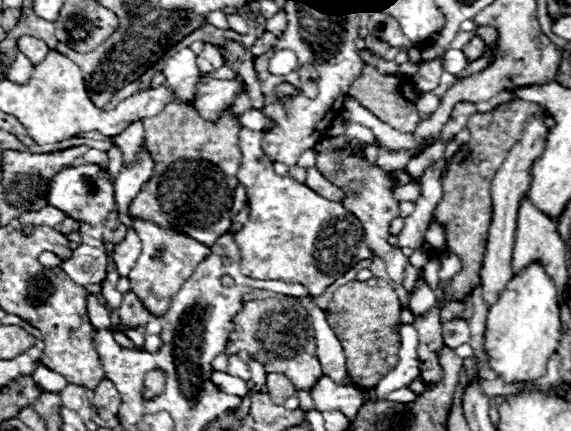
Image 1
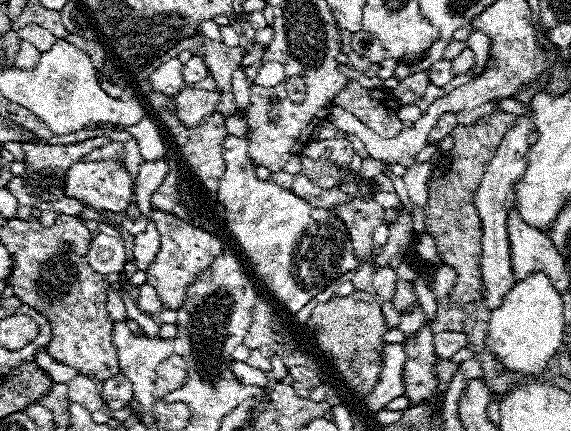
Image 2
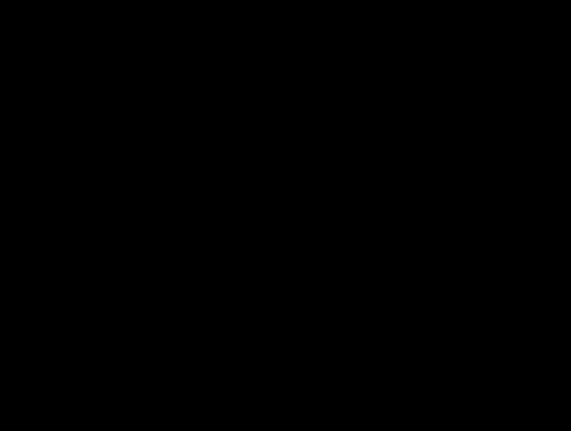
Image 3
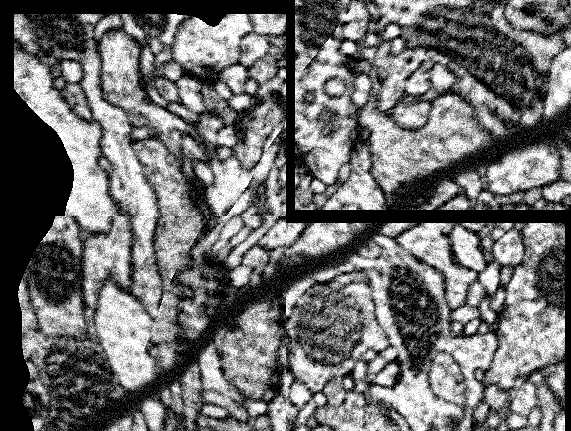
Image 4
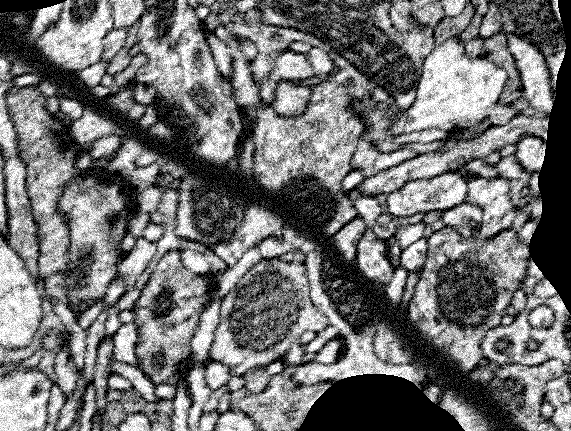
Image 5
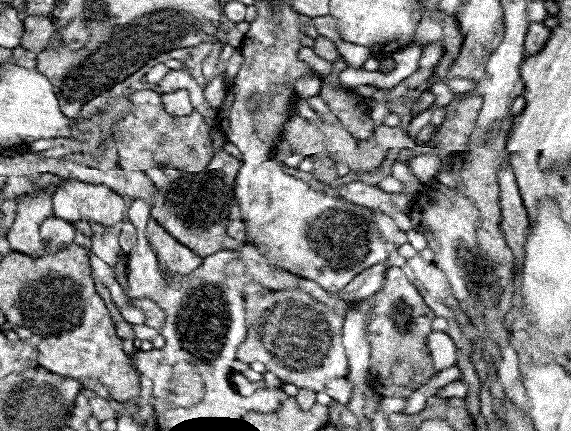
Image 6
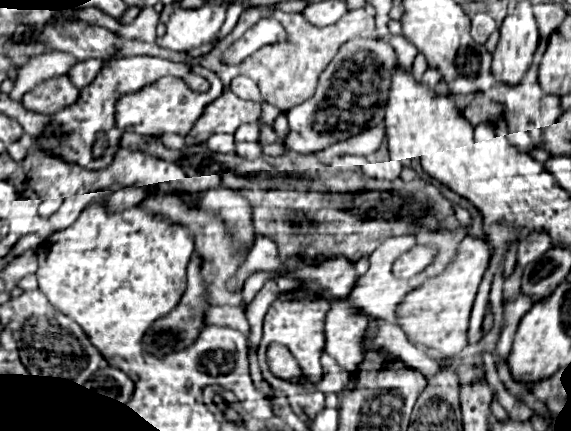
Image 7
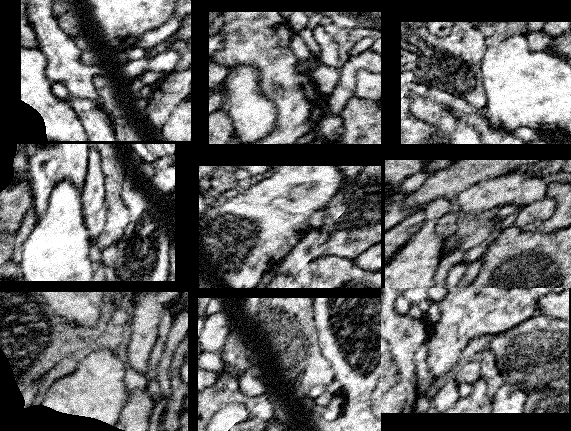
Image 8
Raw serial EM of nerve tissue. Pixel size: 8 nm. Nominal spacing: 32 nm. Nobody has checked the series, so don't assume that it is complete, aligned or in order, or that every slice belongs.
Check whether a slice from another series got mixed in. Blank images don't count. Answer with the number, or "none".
7

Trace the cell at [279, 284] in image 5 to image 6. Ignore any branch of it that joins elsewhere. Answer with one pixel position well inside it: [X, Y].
[306, 345]

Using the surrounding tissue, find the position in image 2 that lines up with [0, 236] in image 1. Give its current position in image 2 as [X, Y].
[20, 226]

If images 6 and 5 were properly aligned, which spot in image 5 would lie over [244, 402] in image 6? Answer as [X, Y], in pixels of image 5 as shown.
[333, 369]

